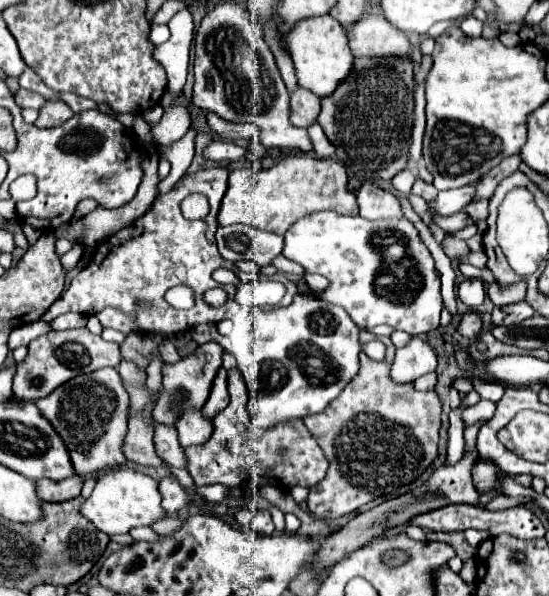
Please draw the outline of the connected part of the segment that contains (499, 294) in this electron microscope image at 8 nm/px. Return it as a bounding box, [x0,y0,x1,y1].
[487,281,527,307]

